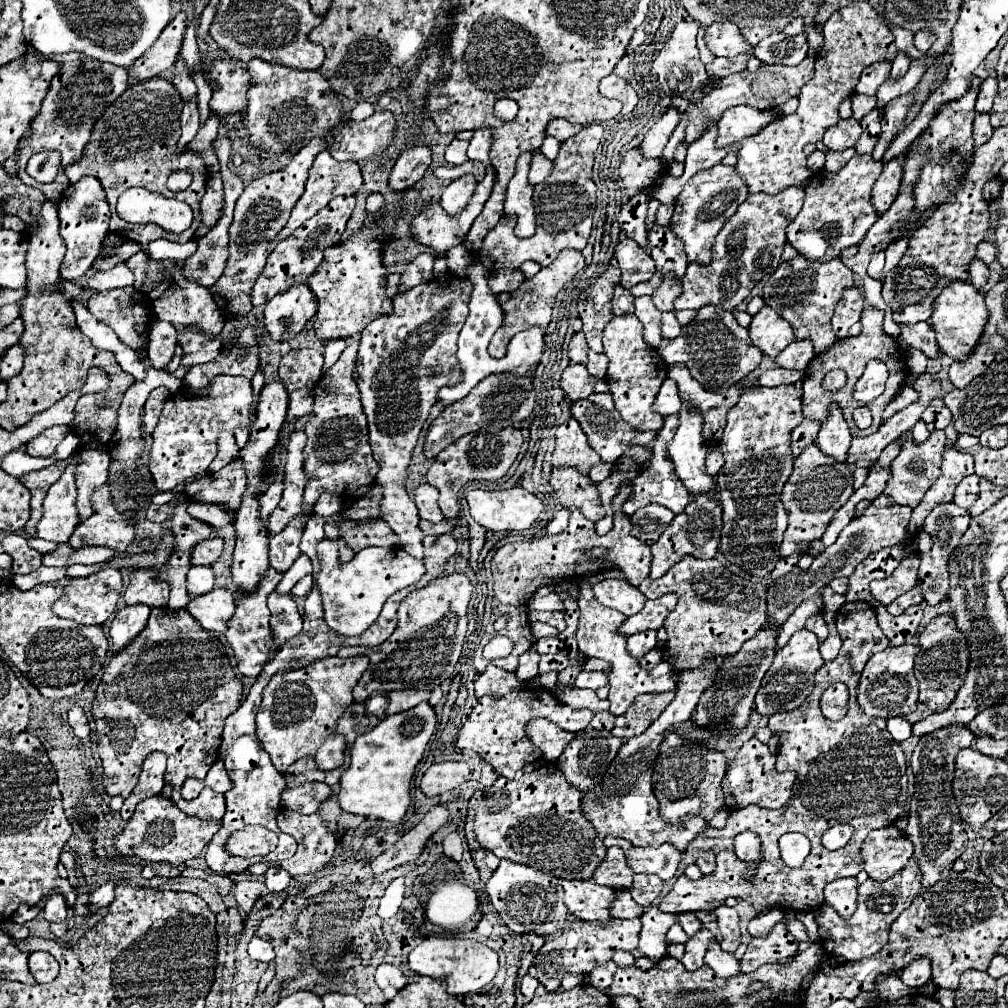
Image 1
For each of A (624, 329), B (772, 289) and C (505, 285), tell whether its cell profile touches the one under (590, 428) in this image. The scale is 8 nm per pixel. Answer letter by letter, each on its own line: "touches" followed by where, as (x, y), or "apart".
A: touches (624, 420)
B: apart
C: apart

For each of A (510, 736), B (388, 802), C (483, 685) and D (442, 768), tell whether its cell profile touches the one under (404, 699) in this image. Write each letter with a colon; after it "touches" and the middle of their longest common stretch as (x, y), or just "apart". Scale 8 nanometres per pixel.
A: apart
B: touches (407, 709)
C: apart
D: apart

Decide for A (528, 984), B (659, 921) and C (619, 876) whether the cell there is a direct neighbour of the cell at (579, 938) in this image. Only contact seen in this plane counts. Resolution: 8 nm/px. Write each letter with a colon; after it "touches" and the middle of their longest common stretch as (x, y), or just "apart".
A: touches (536, 977)
B: touches (638, 932)
C: apart

